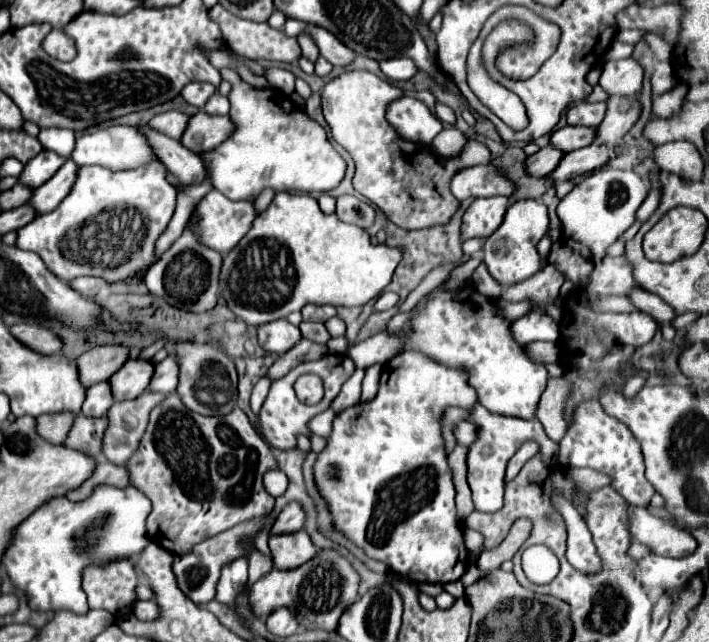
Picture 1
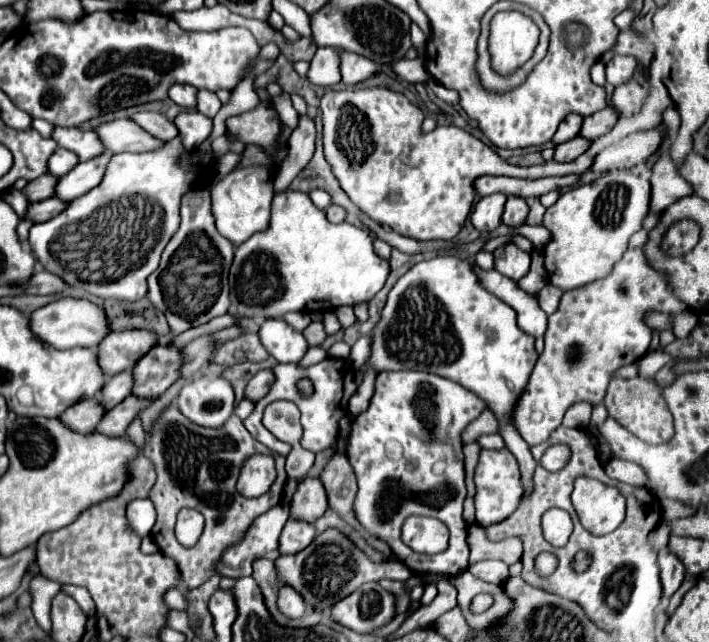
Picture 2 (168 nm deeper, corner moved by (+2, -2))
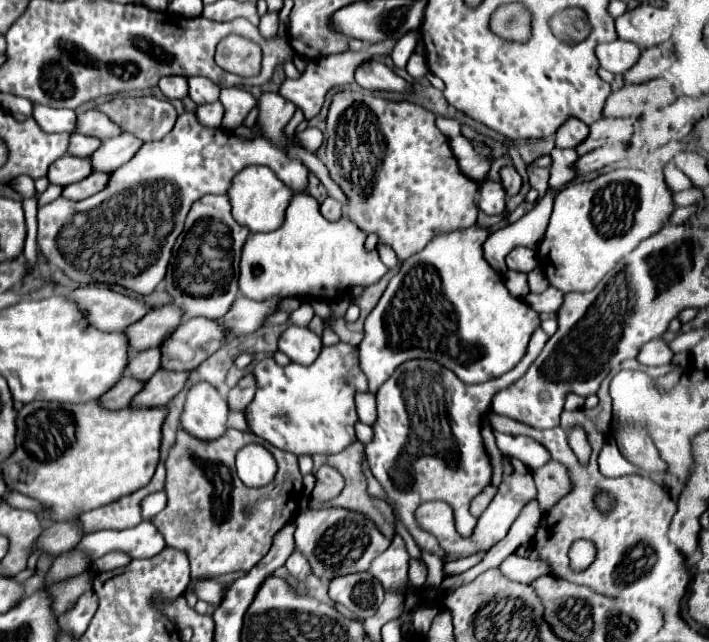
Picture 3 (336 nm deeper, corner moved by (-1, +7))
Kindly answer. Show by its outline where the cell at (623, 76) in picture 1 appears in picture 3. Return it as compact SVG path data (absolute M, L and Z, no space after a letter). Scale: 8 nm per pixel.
M616 39L614 43L600 43L596 45L594 51L600 61L600 67L616 75L626 73L640 57L640 51L634 43L620 41L620 39Z

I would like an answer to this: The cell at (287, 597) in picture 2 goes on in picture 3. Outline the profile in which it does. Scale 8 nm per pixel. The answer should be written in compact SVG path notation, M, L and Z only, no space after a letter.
M292 551L292 555L288 557L288 561L284 563L284 567L298 579L304 579L308 573L310 573L310 565L308 565L308 559L300 553L300 551Z

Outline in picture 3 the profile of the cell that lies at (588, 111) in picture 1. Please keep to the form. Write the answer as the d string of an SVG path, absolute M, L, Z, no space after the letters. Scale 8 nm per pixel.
M568 119L568 123L556 133L556 147L574 149L588 137L588 125L580 123L578 119Z

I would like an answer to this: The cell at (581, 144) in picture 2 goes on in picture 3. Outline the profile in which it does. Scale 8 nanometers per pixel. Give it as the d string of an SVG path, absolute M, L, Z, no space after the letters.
M602 117L590 125L590 135L580 147L576 147L578 155L586 155L602 145L612 143L628 143L636 133L636 119L632 117Z

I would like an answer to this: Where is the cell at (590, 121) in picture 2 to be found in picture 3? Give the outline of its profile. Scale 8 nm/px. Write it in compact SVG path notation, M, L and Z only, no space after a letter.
M652 79L638 85L624 85L614 91L606 105L604 115L642 115L646 107L662 107L676 99L672 85L664 79Z

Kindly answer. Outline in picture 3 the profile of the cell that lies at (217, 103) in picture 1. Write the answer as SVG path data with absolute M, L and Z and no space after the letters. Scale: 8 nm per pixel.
M188 77L188 95L196 105L218 101L220 87L204 77Z

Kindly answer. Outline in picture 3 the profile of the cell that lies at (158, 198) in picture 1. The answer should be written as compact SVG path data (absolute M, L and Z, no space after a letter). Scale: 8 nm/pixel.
M186 111L178 117L174 129L156 143L144 143L144 147L120 169L112 173L108 187L84 201L68 201L58 197L56 201L38 207L38 245L54 267L62 269L72 281L78 283L110 283L122 285L138 295L150 295L156 285L166 277L172 247L184 229L184 219L192 203L206 193L226 193L230 189L232 177L248 165L266 165L278 179L296 191L306 191L308 169L302 161L288 157L284 147L256 137L244 139L228 129L210 129L200 125L196 113Z

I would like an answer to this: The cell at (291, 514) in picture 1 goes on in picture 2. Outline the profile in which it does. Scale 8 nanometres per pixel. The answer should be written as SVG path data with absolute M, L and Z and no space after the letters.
M303 478L289 504L289 518L313 524L327 510L325 488L317 478Z

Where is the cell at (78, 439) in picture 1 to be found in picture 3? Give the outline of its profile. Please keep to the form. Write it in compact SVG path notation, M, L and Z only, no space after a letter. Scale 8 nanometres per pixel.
M168 369L156 371L156 375L148 379L148 387L144 387L144 391L140 391L136 399L132 399L132 405L164 407L182 391L184 383L188 381L188 375L190 371L168 371Z

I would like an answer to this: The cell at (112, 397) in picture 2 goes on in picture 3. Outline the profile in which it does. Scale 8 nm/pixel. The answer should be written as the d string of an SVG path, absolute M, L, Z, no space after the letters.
M146 349L140 353L134 353L126 373L128 375L140 375L140 379L150 379L160 369L160 349Z

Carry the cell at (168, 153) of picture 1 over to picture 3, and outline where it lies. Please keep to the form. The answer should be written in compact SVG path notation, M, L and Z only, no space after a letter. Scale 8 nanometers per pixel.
M84 111L84 113L78 113L76 117L74 133L82 133L82 135L90 135L106 141L110 137L120 135L122 131L118 127L112 127L112 123L108 123L108 119L104 119L98 111Z

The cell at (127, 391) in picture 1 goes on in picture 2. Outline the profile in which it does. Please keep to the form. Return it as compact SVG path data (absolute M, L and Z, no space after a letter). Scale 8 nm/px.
M155 346L133 366L133 396L153 400L163 394L179 376L181 356L177 348Z

